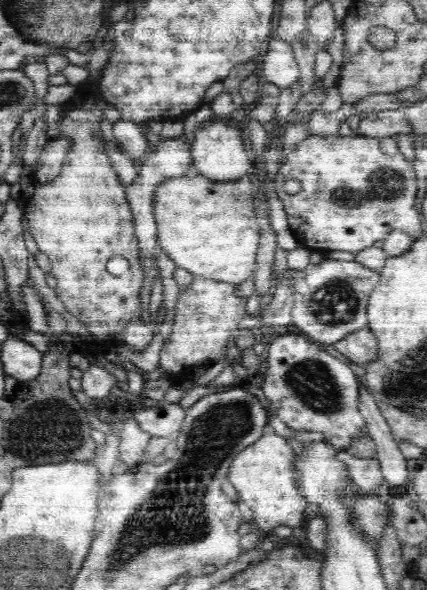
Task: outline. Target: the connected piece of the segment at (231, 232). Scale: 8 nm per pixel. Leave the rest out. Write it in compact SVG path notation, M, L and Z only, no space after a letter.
M193 173L164 179L153 193L153 216L157 223L157 246L194 277L224 283L241 284L251 280L256 269L260 228L255 209L256 182L253 173L226 181L212 180Z

